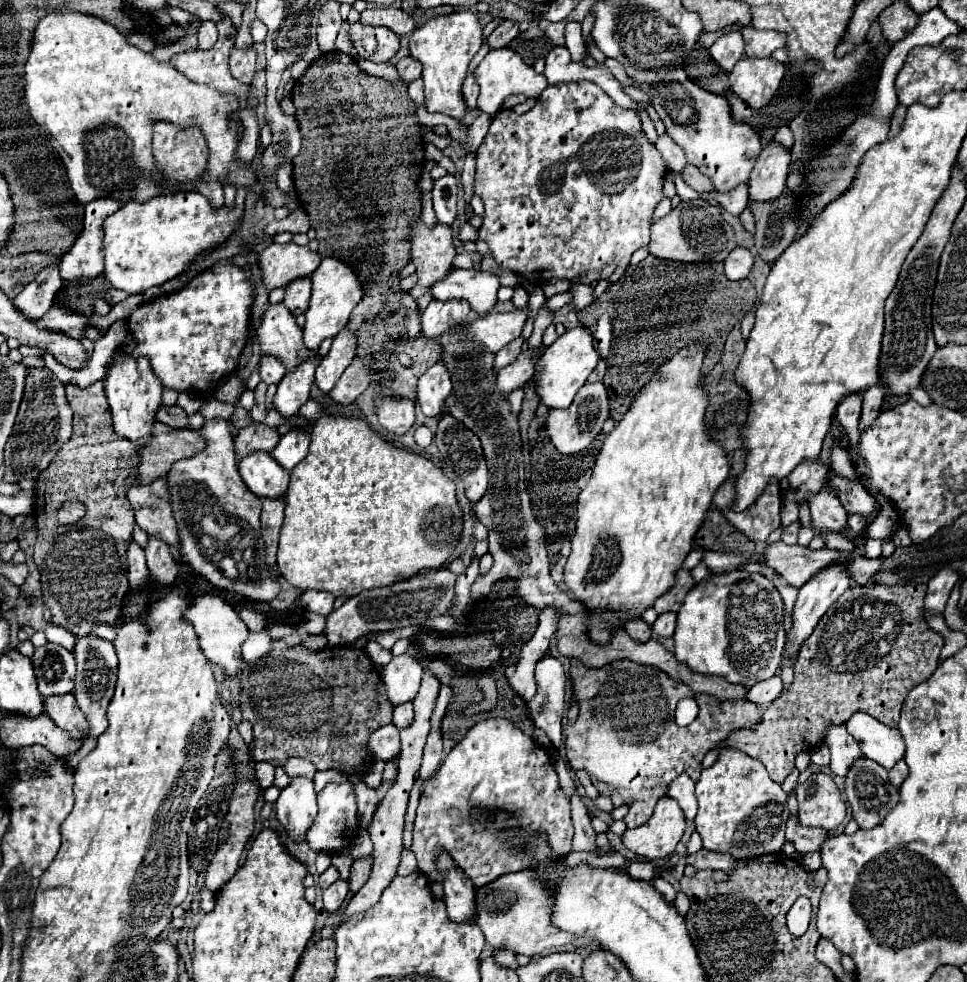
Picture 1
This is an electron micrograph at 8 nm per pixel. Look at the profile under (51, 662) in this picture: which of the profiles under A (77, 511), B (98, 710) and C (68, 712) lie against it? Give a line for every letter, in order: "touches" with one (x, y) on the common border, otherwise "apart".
A: apart
B: touches (76, 672)
C: touches (58, 695)

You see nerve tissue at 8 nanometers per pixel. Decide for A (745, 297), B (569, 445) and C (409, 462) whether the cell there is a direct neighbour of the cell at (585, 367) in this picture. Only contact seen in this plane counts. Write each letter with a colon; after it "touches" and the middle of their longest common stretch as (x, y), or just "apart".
A: touches (593, 340)
B: touches (572, 399)
C: apart

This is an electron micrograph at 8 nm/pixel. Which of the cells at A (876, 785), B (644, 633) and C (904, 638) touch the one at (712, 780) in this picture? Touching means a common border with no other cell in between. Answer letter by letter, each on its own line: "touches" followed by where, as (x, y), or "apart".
A: apart
B: apart
C: touches (757, 759)

